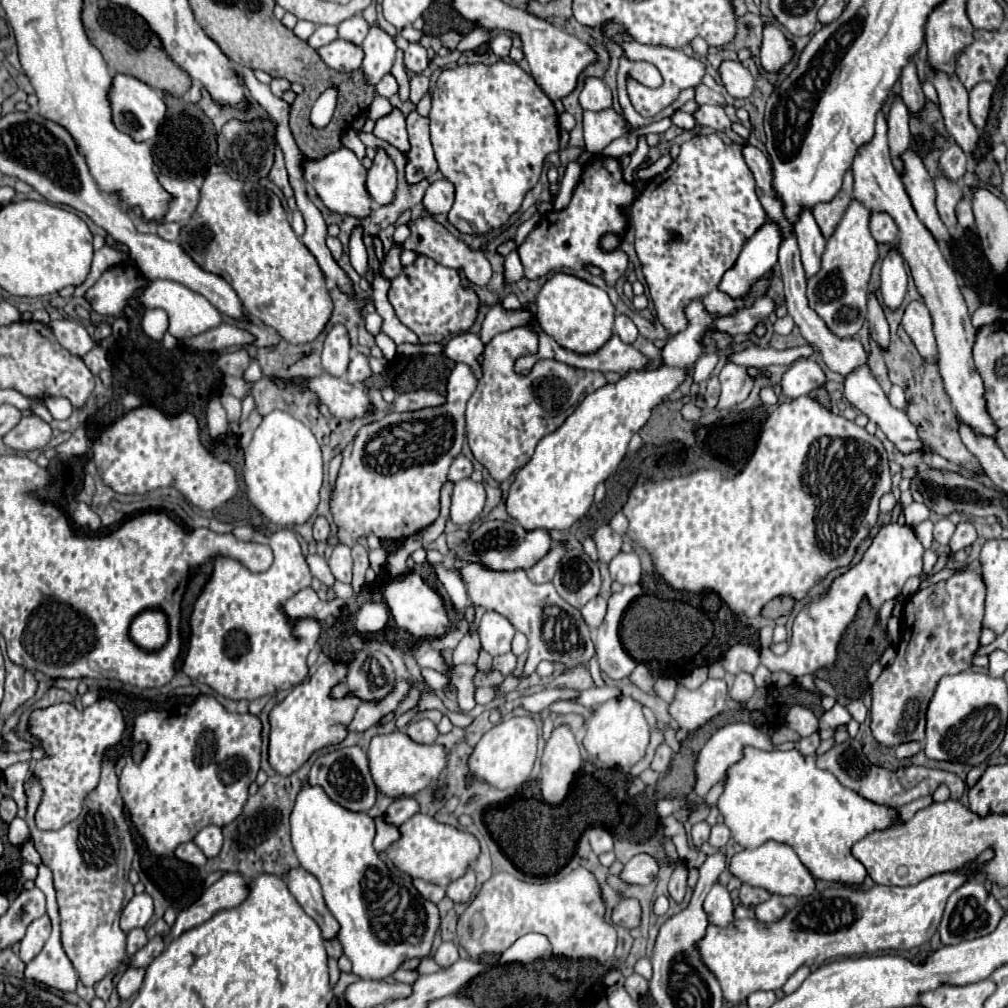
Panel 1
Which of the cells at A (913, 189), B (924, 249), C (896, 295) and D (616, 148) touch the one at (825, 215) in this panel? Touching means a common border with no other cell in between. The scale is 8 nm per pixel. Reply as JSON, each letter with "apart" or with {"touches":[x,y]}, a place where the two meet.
{"A":"apart","B":{"touches":[853,183]},"C":"apart","D":"apart"}

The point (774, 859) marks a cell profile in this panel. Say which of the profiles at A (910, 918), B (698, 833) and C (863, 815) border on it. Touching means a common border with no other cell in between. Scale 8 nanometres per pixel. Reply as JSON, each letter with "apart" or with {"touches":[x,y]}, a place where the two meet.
{"A":{"touches":[807,894]},"B":"apart","C":{"touches":[791,847]}}

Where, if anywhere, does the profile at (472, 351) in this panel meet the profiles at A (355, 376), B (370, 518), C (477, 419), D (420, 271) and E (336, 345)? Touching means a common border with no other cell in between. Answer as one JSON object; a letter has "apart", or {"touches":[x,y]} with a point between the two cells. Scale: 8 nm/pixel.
{"A":"apart","B":{"touches":[469,366]},"C":{"touches":[481,370]},"D":{"touches":[453,335]},"E":"apart"}

